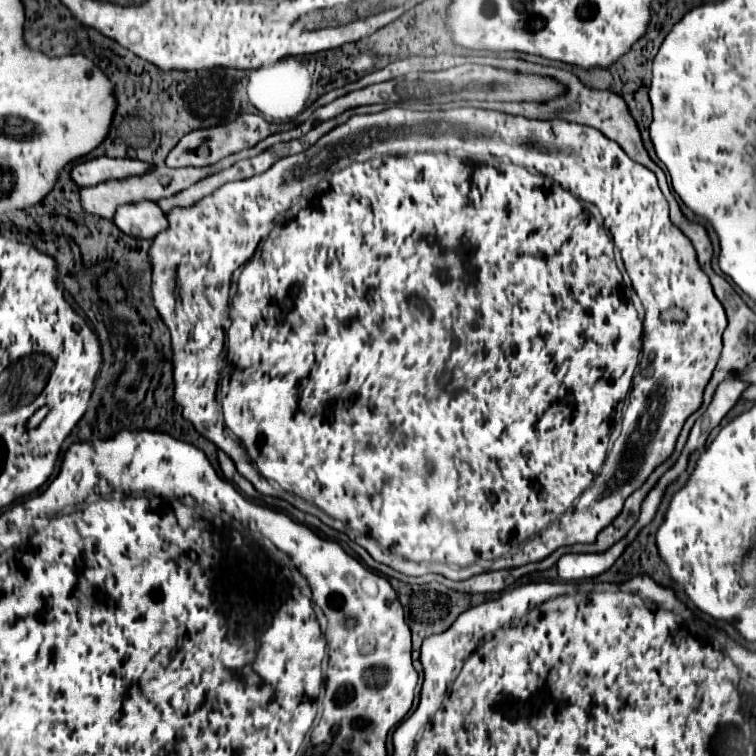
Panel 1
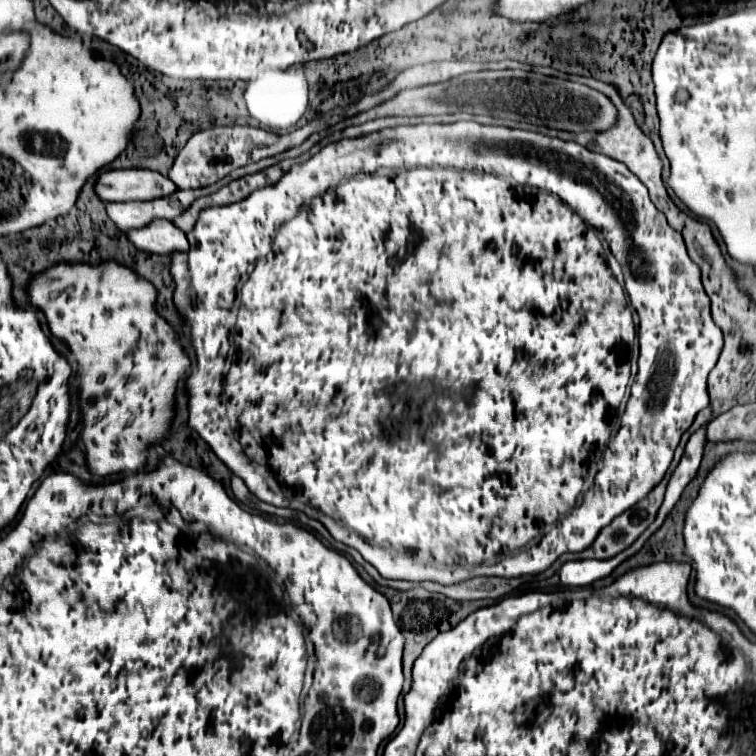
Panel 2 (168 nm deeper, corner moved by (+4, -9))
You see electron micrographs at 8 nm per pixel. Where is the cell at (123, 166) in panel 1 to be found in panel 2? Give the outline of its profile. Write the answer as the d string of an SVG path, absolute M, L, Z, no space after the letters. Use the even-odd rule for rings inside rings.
M111 169L97 177L95 193L101 201L151 201L177 189L169 177L149 169Z

